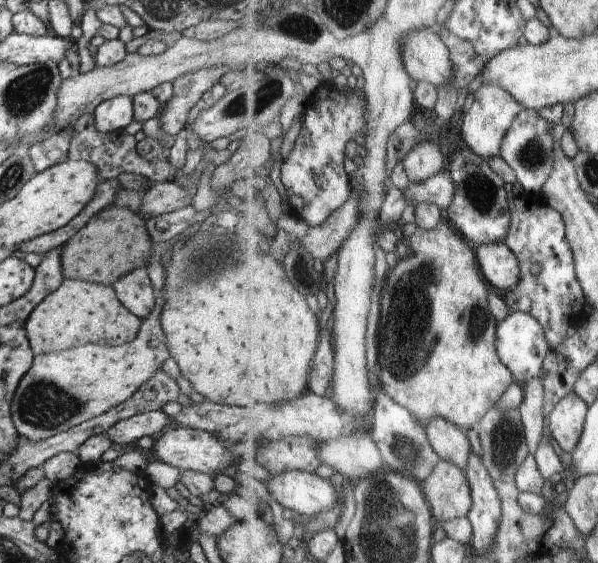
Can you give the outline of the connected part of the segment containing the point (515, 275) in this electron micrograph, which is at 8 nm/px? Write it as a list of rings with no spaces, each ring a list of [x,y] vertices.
[[[504,240],[479,244],[481,269],[492,285],[501,289],[515,289],[521,281],[519,254]]]

